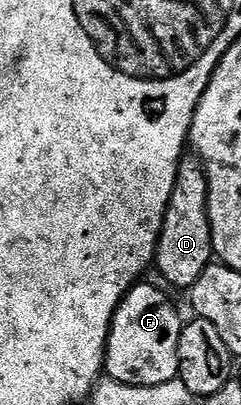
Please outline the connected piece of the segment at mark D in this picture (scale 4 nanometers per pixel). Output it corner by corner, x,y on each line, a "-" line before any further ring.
187,153
179,160
177,181
173,181
173,193
165,209
154,266
161,277
165,277
168,288
190,289
212,263
214,254
213,233
209,225
209,181
203,172
203,164
194,154

